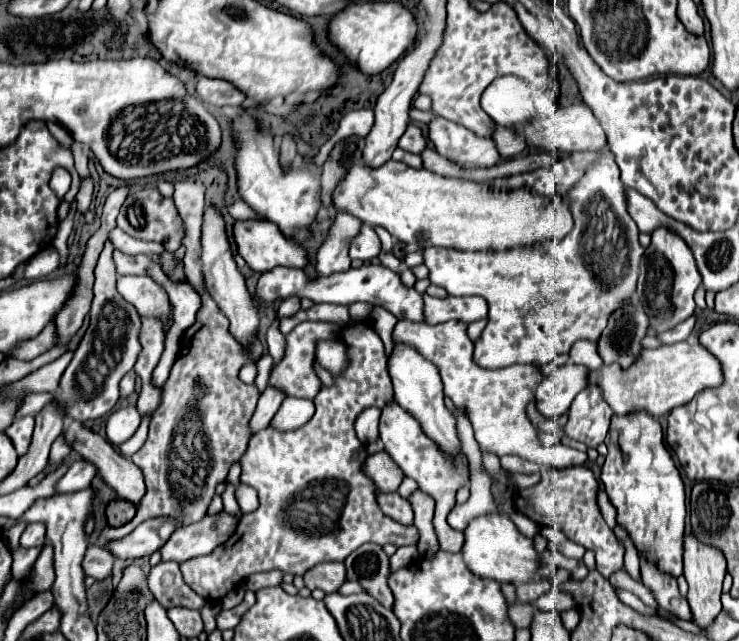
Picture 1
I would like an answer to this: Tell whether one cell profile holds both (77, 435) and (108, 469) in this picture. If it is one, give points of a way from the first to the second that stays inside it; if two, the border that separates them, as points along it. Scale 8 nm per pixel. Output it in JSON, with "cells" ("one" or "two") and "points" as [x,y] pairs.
{"cells":"one","points":[[94,447]]}

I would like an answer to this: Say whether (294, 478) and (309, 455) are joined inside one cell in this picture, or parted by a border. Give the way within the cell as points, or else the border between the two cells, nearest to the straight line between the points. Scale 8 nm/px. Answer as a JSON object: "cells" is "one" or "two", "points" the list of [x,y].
{"cells":"one","points":[[294,477],[309,466]]}

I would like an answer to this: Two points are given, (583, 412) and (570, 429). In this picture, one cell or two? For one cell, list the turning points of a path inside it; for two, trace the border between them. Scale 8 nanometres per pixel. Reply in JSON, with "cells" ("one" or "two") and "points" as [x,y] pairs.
{"cells":"one","points":[[574,420]]}

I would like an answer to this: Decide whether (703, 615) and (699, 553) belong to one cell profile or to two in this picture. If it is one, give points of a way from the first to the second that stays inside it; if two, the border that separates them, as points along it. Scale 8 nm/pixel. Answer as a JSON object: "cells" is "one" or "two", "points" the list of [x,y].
{"cells":"one","points":[[701,585]]}

